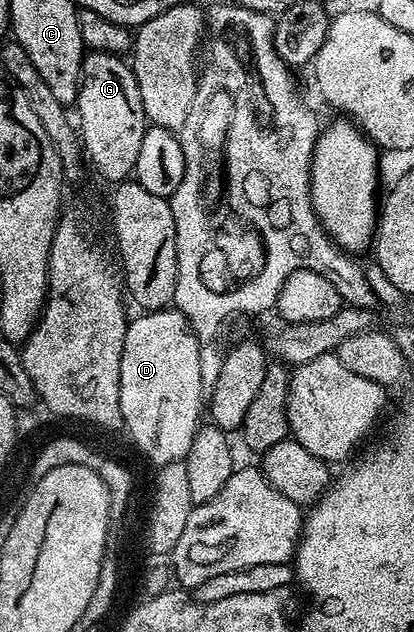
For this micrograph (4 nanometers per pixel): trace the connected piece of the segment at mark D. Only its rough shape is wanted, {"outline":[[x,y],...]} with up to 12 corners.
{"outline":[[182,311],[128,320],[119,405],[154,465],[203,419],[199,345]]}

